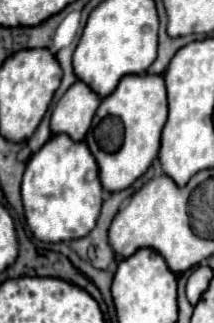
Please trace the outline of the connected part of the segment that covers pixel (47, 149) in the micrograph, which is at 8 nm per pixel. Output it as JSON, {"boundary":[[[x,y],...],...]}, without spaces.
{"boundary":[[[53,135],[31,159],[23,175],[21,195],[27,225],[39,241],[59,243],[85,237],[93,227],[103,203],[99,167],[87,143],[75,143],[69,135]]]}

